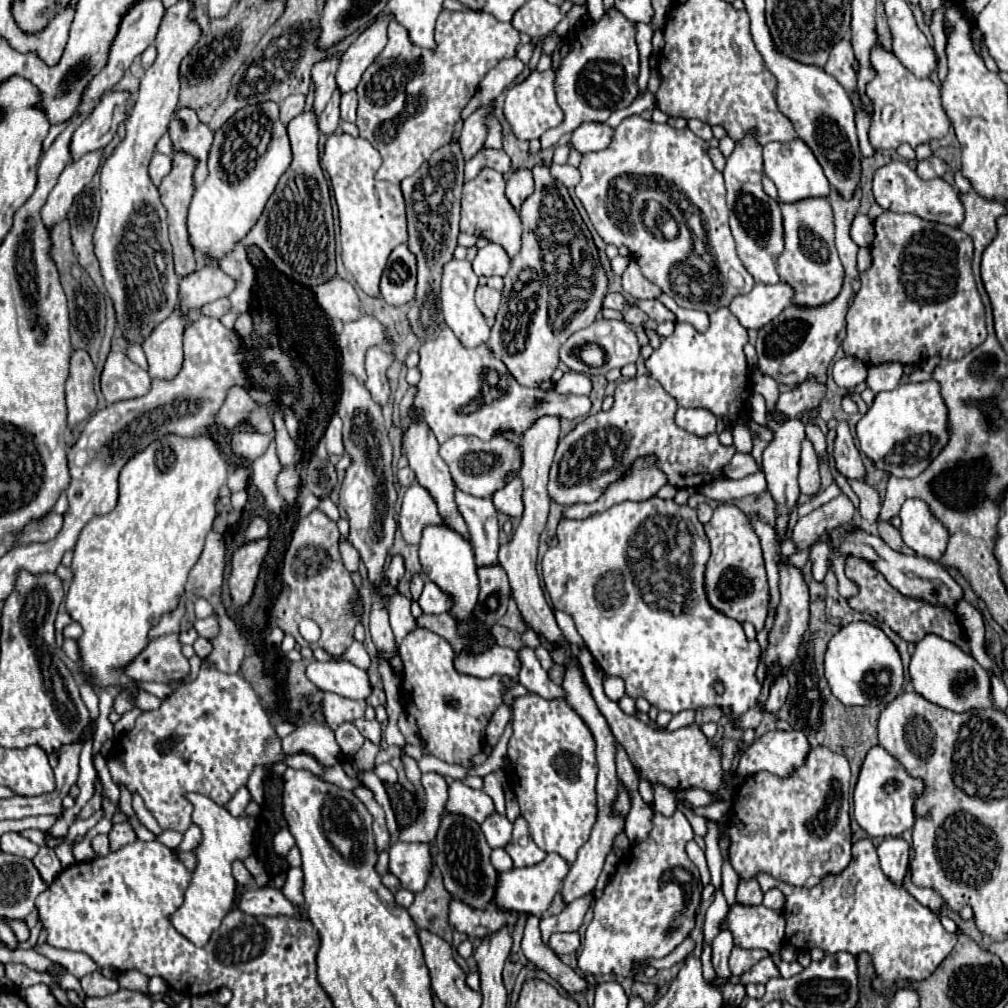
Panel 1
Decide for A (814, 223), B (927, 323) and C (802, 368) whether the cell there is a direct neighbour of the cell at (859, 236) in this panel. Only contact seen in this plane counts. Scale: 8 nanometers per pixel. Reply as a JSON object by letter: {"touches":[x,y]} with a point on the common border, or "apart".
{"A":"apart","B":{"touches":[874,233]},"C":{"touches":[850,234]}}

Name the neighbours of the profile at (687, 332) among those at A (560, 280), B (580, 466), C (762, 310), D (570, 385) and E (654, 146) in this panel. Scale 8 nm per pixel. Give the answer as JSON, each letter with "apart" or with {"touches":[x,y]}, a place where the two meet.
{"A":"apart","B":{"touches":[664,388]},"C":{"touches":[737,319]},"D":"apart","E":{"touches":[718,308]}}

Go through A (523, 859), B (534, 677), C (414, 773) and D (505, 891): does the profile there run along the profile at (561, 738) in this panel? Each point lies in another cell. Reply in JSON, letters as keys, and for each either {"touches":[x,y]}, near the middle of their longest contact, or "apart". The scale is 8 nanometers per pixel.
{"A":{"touches":[530,834]},"B":{"touches":[545,697]},"C":"apart","D":{"touches":[560,856]}}

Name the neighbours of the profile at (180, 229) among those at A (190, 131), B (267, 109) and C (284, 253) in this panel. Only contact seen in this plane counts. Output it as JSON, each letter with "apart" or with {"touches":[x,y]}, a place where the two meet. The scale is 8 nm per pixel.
{"A":{"touches":[196,164]},"B":{"touches":[187,229]},"C":"apart"}

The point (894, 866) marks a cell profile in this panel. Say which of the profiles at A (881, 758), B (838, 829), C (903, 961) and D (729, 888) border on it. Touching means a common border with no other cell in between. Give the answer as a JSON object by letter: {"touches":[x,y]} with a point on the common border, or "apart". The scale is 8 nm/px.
{"A":{"touches":[890,836]},"B":"apart","C":{"touches":[883,871]},"D":"apart"}

